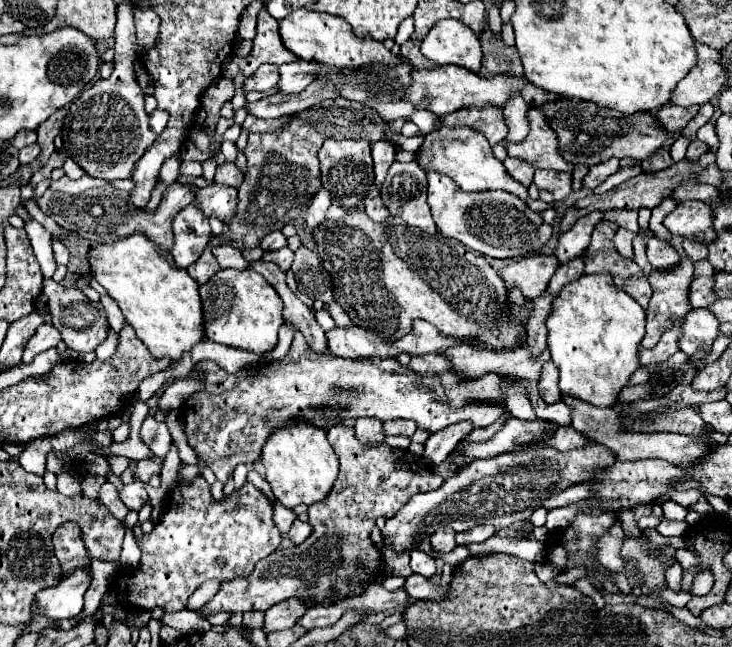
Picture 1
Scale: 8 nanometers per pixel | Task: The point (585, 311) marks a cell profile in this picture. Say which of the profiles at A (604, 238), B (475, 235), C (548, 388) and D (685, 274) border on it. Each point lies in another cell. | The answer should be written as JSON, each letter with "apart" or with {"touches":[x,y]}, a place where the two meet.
{"A":{"touches":[618,286]},"B":"apart","C":{"touches":[558,376]},"D":{"touches":[644,327]}}

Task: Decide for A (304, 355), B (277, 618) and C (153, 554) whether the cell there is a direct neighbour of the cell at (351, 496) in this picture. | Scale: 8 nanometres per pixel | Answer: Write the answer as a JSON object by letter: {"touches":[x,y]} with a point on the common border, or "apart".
{"A":{"touches":[333,425]},"B":{"touches":[290,598]},"C":{"touches":[252,570]}}

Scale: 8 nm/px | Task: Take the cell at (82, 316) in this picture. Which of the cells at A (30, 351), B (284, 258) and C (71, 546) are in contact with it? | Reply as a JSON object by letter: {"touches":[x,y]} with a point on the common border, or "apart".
{"A":{"touches":[57,330]},"B":"apart","C":"apart"}

